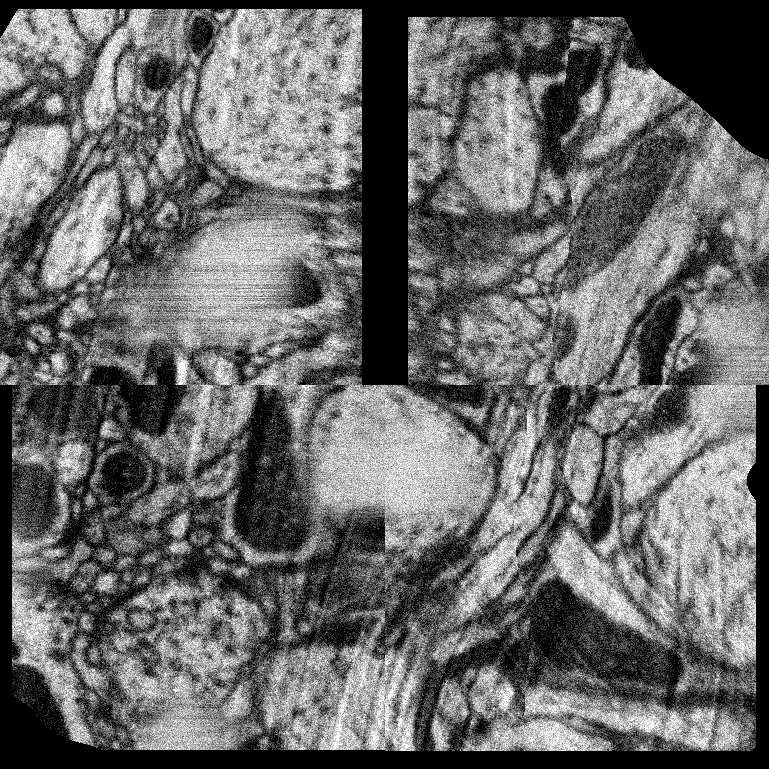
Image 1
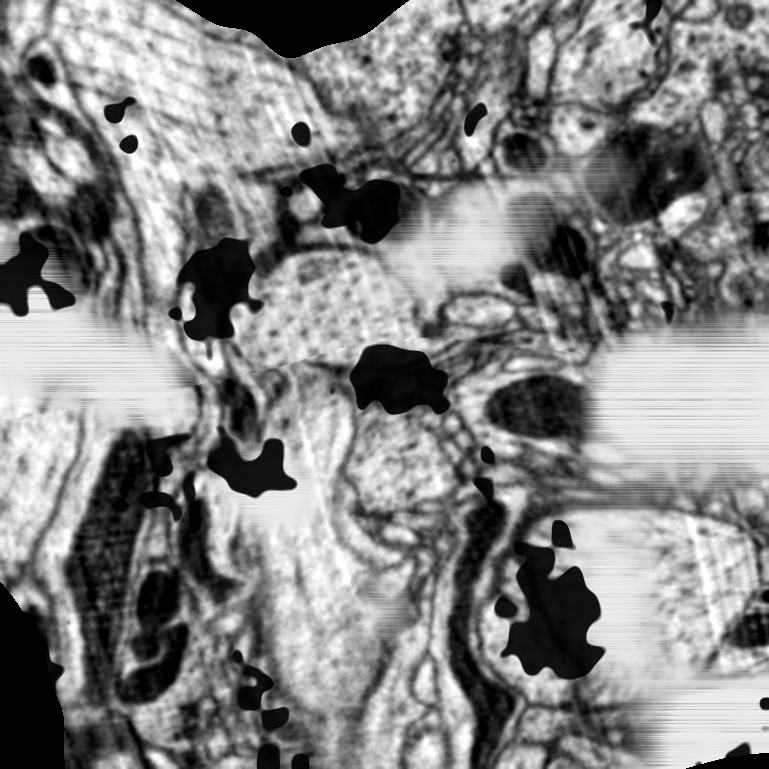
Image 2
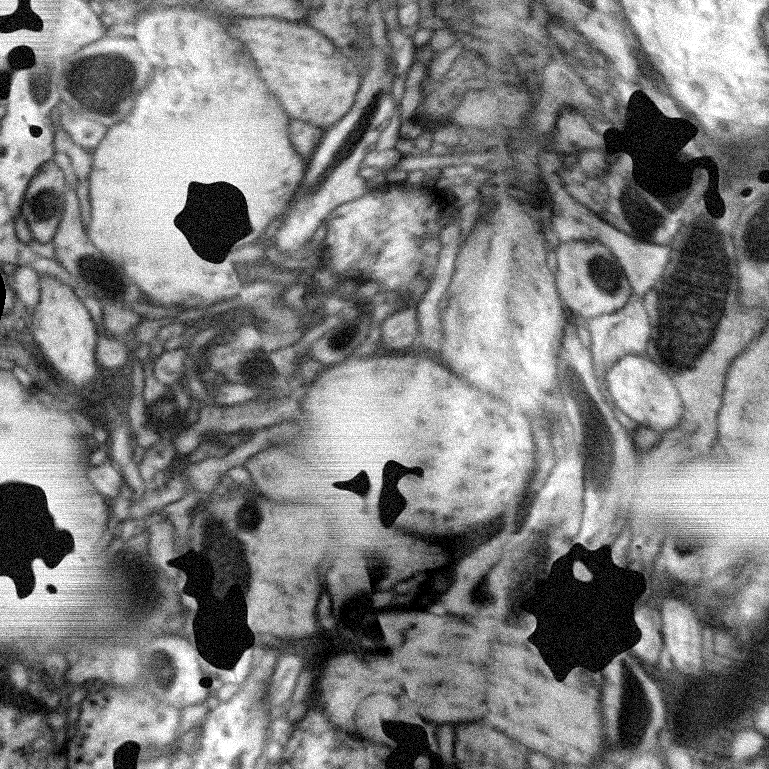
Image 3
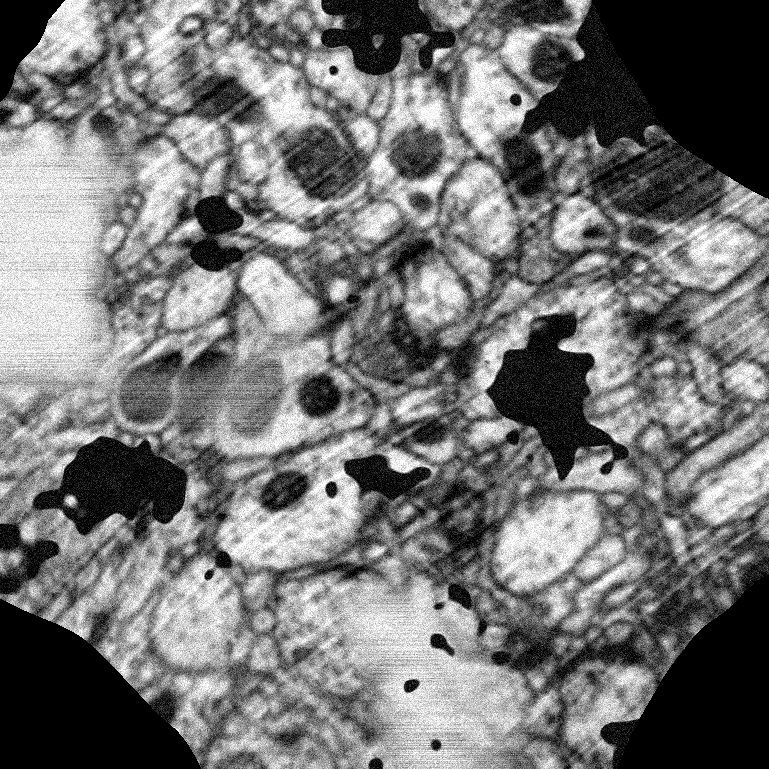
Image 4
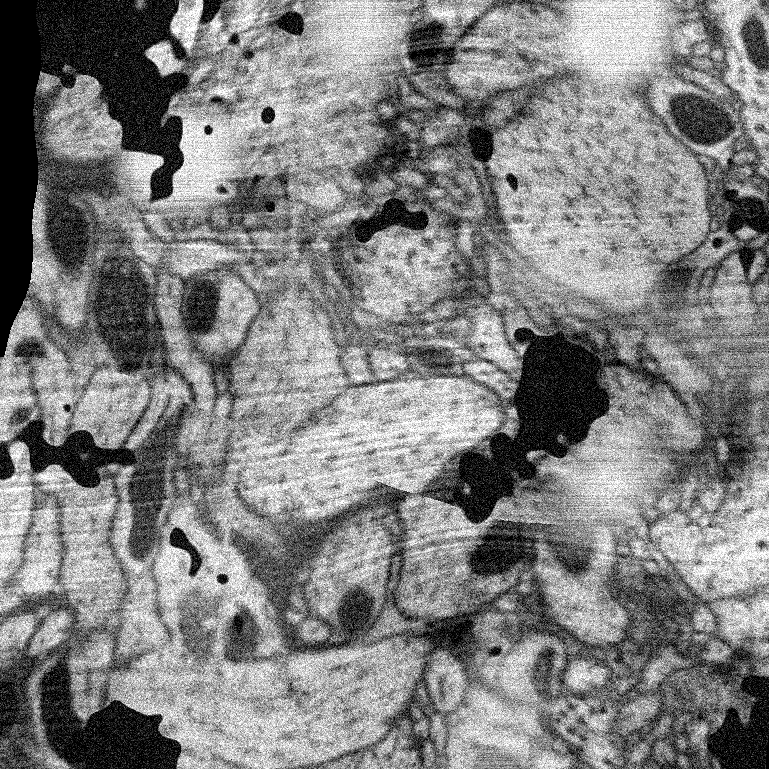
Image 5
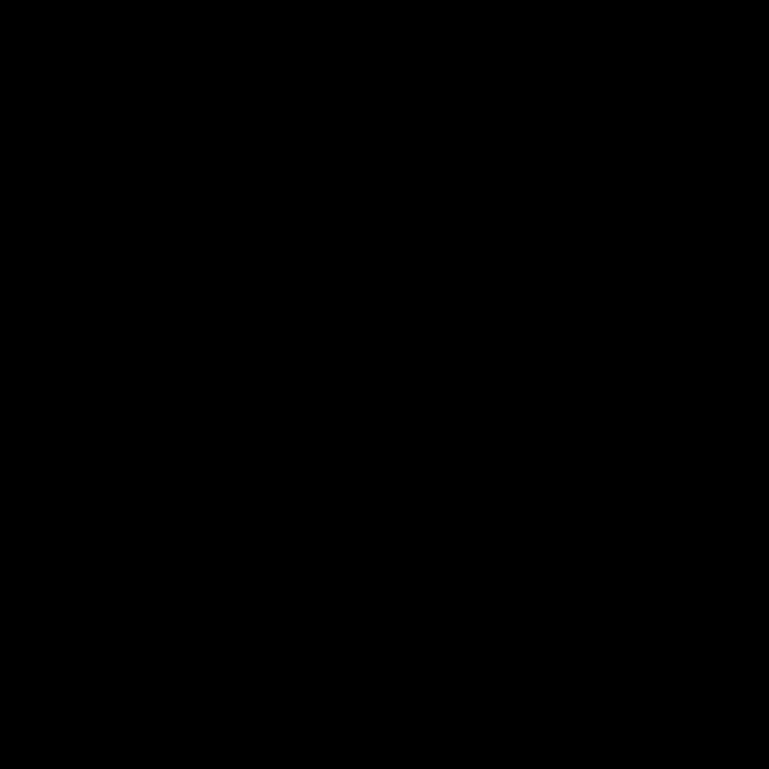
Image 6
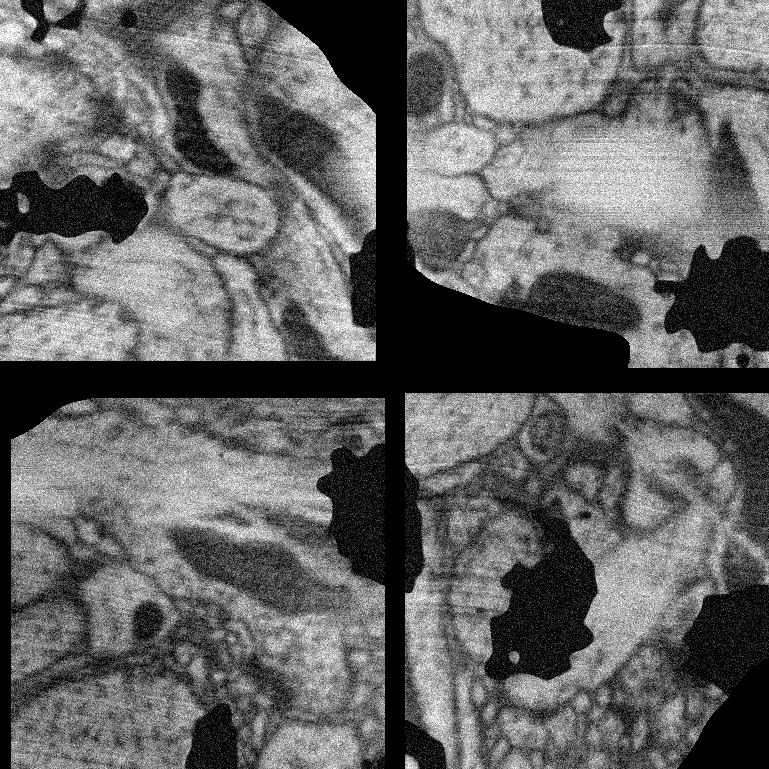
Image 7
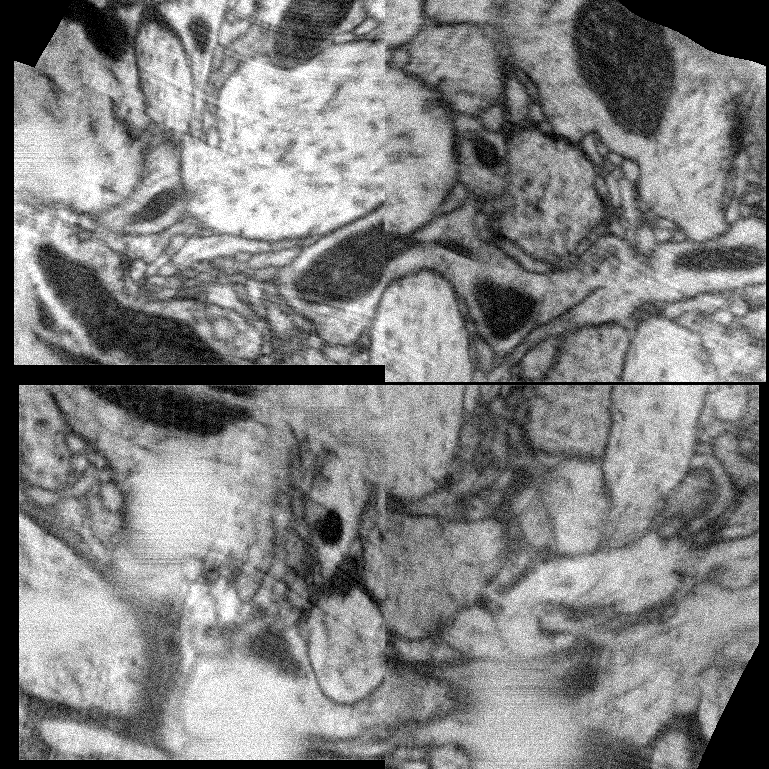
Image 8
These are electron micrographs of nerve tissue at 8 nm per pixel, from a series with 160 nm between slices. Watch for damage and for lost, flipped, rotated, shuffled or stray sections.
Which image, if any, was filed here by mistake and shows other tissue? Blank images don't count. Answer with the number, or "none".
4

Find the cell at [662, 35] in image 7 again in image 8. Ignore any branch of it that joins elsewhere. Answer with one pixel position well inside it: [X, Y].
[333, 288]

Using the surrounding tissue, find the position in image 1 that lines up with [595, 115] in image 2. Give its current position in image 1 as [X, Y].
[41, 475]

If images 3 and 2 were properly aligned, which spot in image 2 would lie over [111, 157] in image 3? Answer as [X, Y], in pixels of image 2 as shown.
[741, 588]

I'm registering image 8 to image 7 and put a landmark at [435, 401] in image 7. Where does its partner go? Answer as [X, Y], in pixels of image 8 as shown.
[406, 392]

